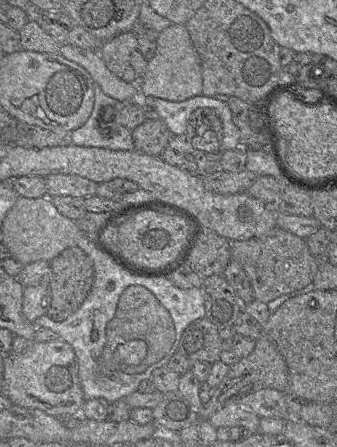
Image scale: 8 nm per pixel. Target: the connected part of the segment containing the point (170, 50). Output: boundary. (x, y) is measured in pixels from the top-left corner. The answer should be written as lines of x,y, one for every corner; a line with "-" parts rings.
171,24
155,38
156,53
148,61
147,70
139,77
137,86
142,98
161,98
182,102
191,97
202,95
202,72
200,58
193,46
184,24

